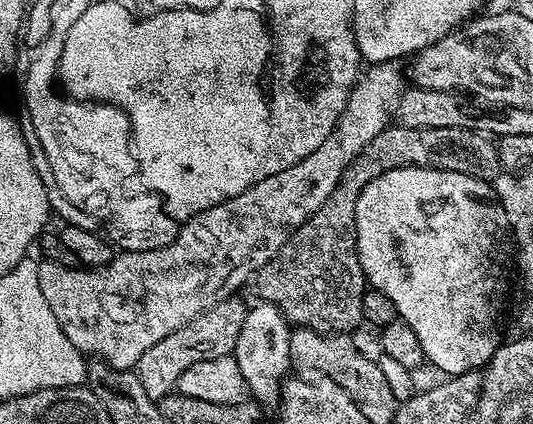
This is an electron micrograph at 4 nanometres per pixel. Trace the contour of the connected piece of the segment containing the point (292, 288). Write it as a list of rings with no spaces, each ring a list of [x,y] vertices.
[[[397,125],[386,127],[379,135],[372,137],[364,149],[344,169],[344,177],[332,189],[332,197],[292,233],[292,237],[258,270],[256,284],[265,302],[276,305],[286,322],[295,328],[306,327],[310,331],[319,331],[322,335],[335,333],[354,333],[358,323],[363,322],[362,294],[368,290],[366,274],[362,271],[358,256],[358,238],[356,237],[356,201],[360,201],[360,193],[364,193],[364,185],[376,181],[385,171],[401,167],[427,167],[452,173],[475,175],[478,179],[493,180],[494,174],[499,174],[498,148],[487,136],[468,129],[404,129]]]

